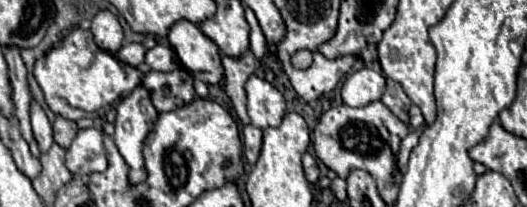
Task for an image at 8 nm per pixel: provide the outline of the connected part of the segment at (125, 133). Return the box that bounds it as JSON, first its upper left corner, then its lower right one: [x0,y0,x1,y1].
[114,85,158,183]

